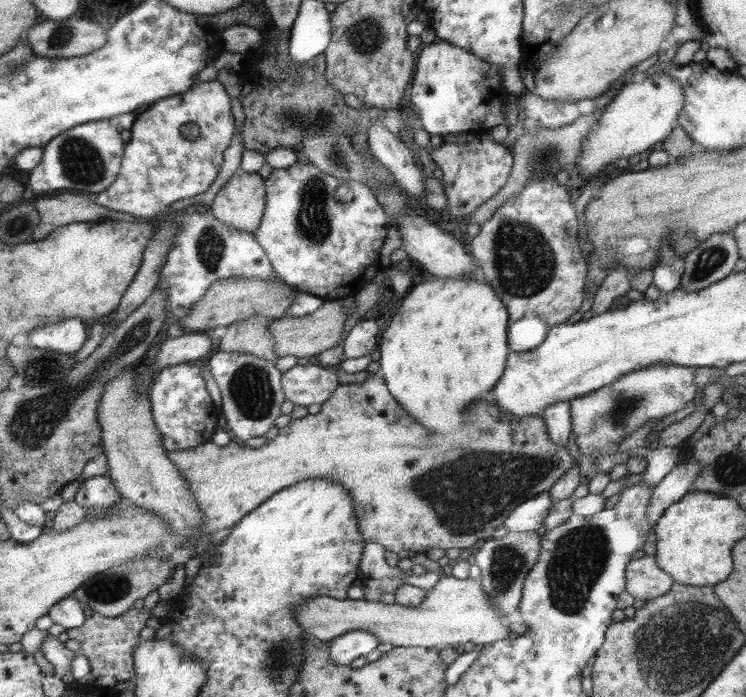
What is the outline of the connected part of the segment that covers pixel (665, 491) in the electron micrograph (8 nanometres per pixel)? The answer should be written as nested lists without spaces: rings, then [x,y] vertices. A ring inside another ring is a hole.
[[[694,461],[676,464],[655,486],[651,493],[650,506],[647,515],[650,518],[651,528],[654,528],[657,518],[663,510],[677,502],[689,491],[691,481],[699,475],[699,464]]]

